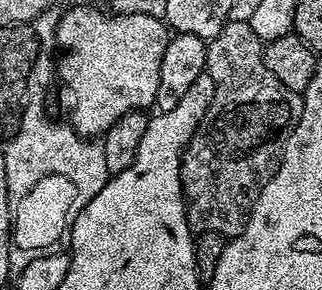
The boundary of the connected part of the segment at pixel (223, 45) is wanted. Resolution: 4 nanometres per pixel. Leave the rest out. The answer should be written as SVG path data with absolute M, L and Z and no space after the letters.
M227 20L224 27L220 30L220 34L216 34L216 38L209 40L206 45L206 71L209 72L214 83L214 97L212 98L212 106L208 106L208 114L204 114L196 134L192 134L188 146L182 151L182 169L180 170L182 199L186 202L186 217L191 229L195 233L211 232L212 234L220 234L227 238L233 238L242 233L242 227L245 226L246 219L248 219L250 211L254 208L256 198L262 193L267 182L274 177L274 172L282 161L284 146L302 117L303 93L288 90L288 86L284 86L284 82L280 82L273 76L272 70L268 70L268 66L264 66L264 58L262 57L263 47L264 41L252 30L250 23L232 22L231 20Z

